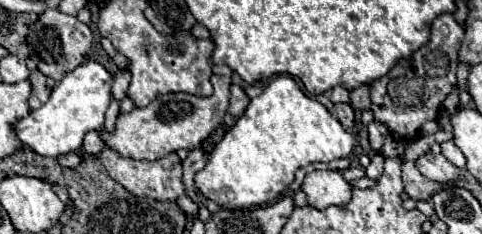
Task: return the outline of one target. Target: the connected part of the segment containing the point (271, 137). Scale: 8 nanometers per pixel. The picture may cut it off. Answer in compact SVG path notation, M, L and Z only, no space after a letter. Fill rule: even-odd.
M289 75L275 77L259 97L251 99L243 117L225 133L225 137L215 145L205 169L195 175L197 189L219 207L225 209L247 209L267 203L275 203L277 197L295 179L297 169L311 163L331 163L335 159L347 157L355 149L355 137L343 129L343 125L321 105L315 97L305 95L297 81Z

